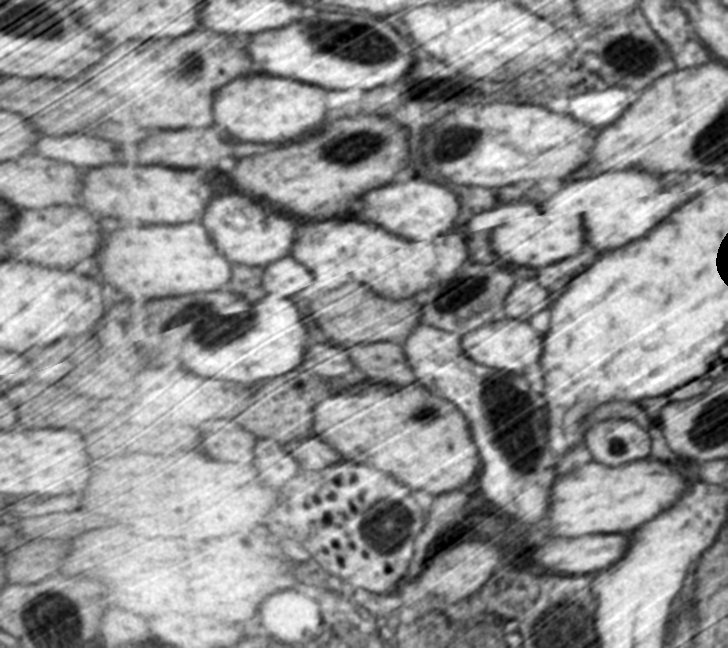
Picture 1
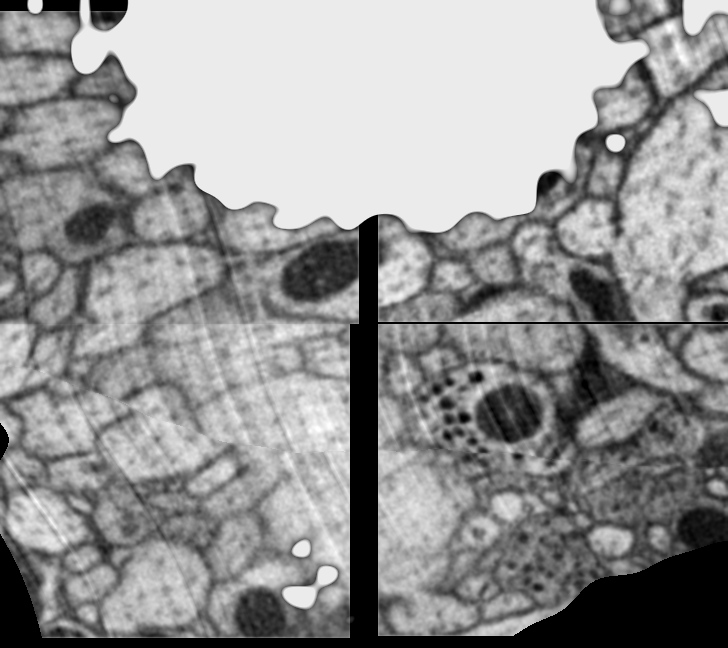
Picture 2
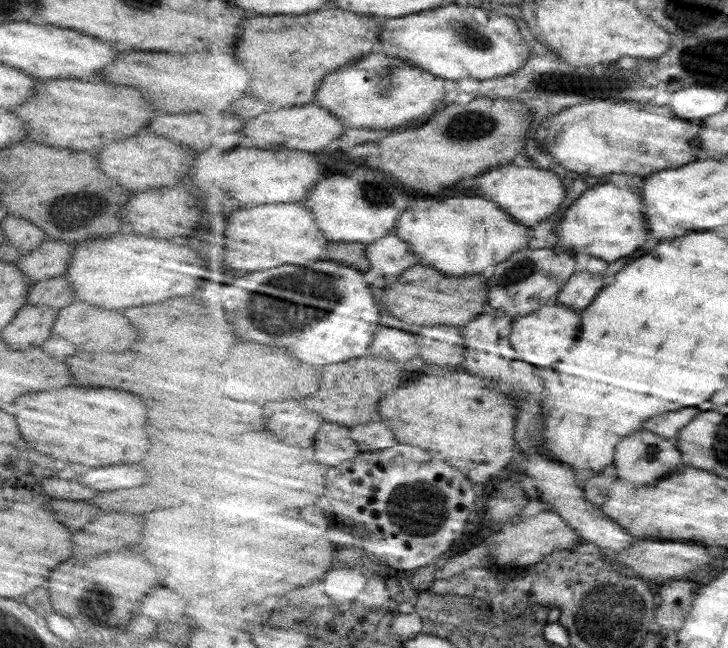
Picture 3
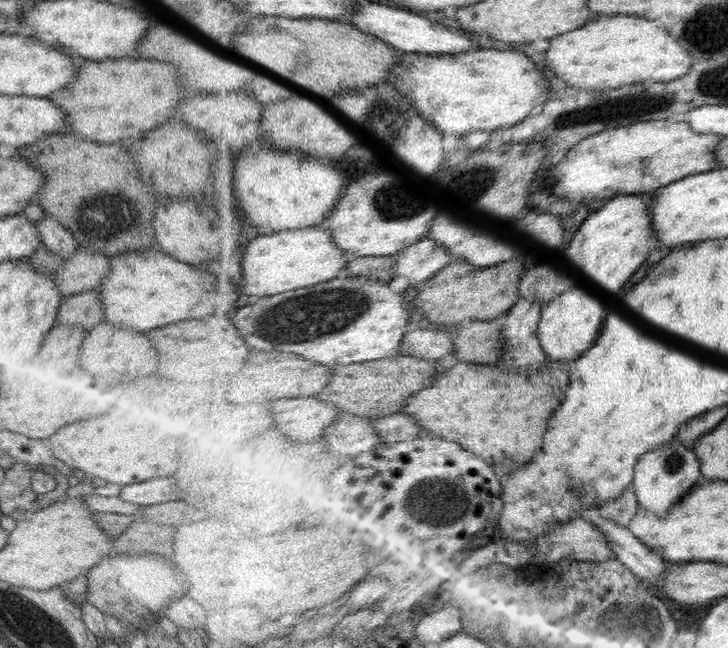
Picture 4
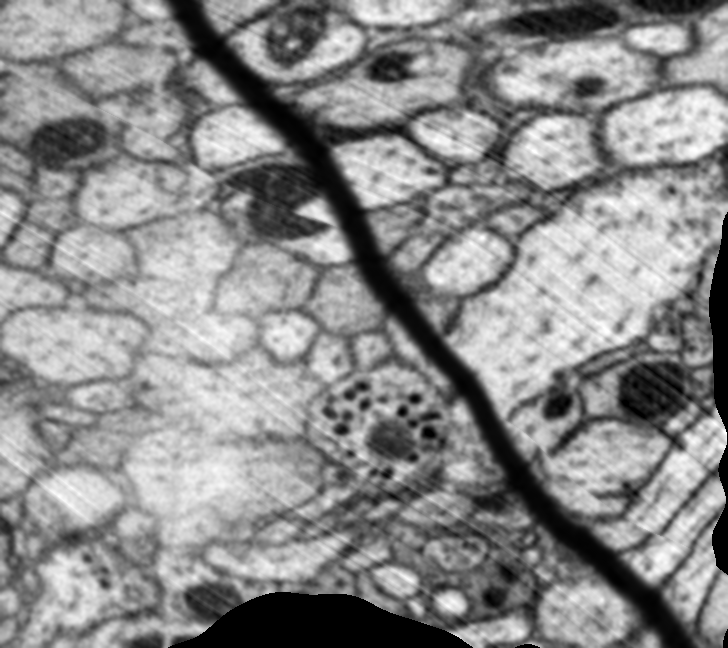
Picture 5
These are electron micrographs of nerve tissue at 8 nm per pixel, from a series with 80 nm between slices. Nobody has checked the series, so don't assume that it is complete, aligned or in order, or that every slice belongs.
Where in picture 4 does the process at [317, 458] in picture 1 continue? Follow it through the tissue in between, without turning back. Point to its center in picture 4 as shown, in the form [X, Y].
[397, 428]

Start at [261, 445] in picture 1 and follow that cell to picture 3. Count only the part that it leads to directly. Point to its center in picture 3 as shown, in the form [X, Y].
[333, 445]

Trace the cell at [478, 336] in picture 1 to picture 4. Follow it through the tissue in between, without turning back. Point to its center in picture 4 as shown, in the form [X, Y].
[568, 328]

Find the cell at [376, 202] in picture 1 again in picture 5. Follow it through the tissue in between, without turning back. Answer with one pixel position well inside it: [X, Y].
[461, 137]

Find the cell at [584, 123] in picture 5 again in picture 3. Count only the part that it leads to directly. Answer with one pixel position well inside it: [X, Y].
[608, 223]

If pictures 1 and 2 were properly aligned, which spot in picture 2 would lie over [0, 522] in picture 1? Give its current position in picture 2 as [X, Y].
[170, 517]

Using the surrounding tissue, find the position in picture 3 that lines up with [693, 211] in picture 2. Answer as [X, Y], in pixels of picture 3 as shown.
[648, 349]

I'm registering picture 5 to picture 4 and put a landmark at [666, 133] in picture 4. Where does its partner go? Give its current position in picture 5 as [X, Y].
[585, 54]

